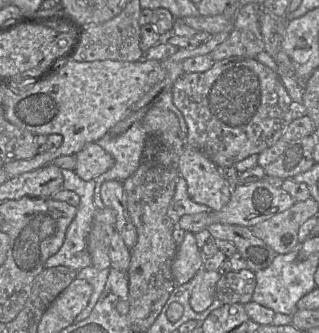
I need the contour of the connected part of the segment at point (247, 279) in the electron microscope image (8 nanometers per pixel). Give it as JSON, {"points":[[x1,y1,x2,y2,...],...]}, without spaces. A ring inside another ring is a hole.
{"points":[[246,268,230,271,220,277,216,284,216,297,222,304,246,304,252,301,256,287,255,272]]}

